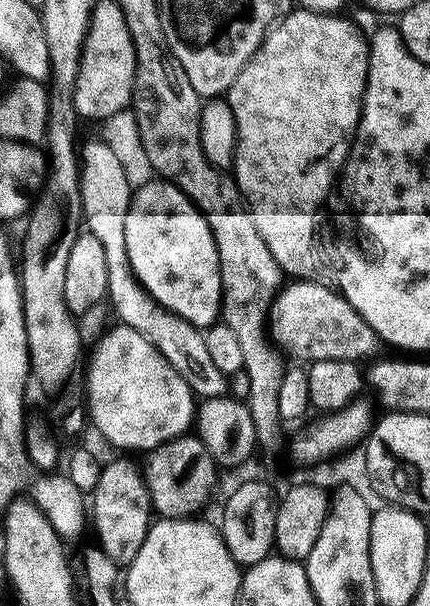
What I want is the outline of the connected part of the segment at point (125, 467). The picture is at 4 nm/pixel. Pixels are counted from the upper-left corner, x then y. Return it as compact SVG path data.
M113 460L102 467L99 482L91 494L91 528L97 531L96 543L103 554L118 566L127 566L139 554L143 538L147 538L151 523L149 492L142 477L133 473L129 460Z

